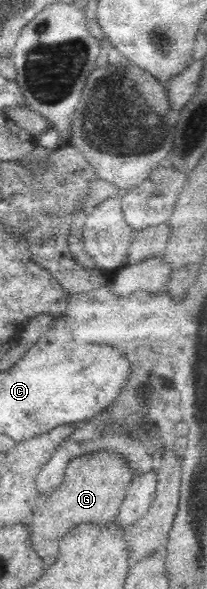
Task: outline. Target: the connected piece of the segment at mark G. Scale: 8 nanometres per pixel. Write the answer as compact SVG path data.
M100 451L100 453L76 457L68 465L64 483L50 493L44 509L40 511L40 515L36 515L40 519L34 519L30 525L30 541L36 553L42 557L44 567L50 567L52 561L56 561L60 539L72 527L80 523L94 523L104 527L118 515L118 507L124 501L124 497L116 497L116 495L126 495L126 487L135 475L118 455L119 453L111 451Z

